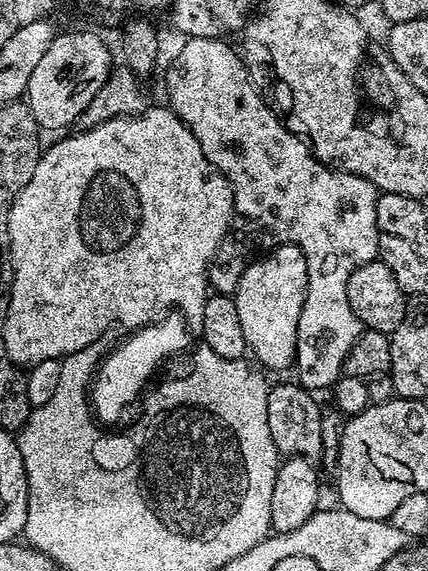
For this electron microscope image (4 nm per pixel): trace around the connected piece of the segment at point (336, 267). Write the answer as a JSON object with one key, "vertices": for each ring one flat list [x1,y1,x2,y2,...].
{"vertices":[[190,36,184,43,165,76,165,88,169,91,167,104,193,131,199,146,203,146,203,154,207,154,207,162,215,165,229,179,233,191,233,223,227,235,221,239,213,263,209,265,209,287,217,294,231,294,239,286,239,278,245,267,253,263,262,250,278,244,299,246,307,258,309,285,303,310,299,314,296,379,301,387,310,390,332,389,345,371,345,359,351,346,355,346,363,331,359,318,355,318,355,310,351,310,351,302,347,302,347,282,355,269,379,256,377,187,367,182,367,178,322,164,302,137,301,141,291,129,284,128,280,118,257,93,249,77,248,66,225,38]]}

